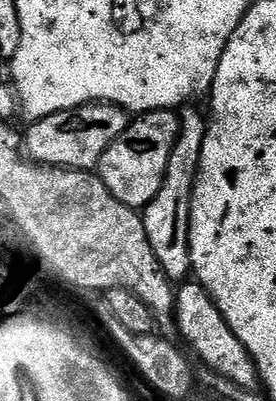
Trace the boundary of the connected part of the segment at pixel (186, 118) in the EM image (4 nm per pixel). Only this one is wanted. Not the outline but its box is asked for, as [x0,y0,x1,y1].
[140,105,207,281]

